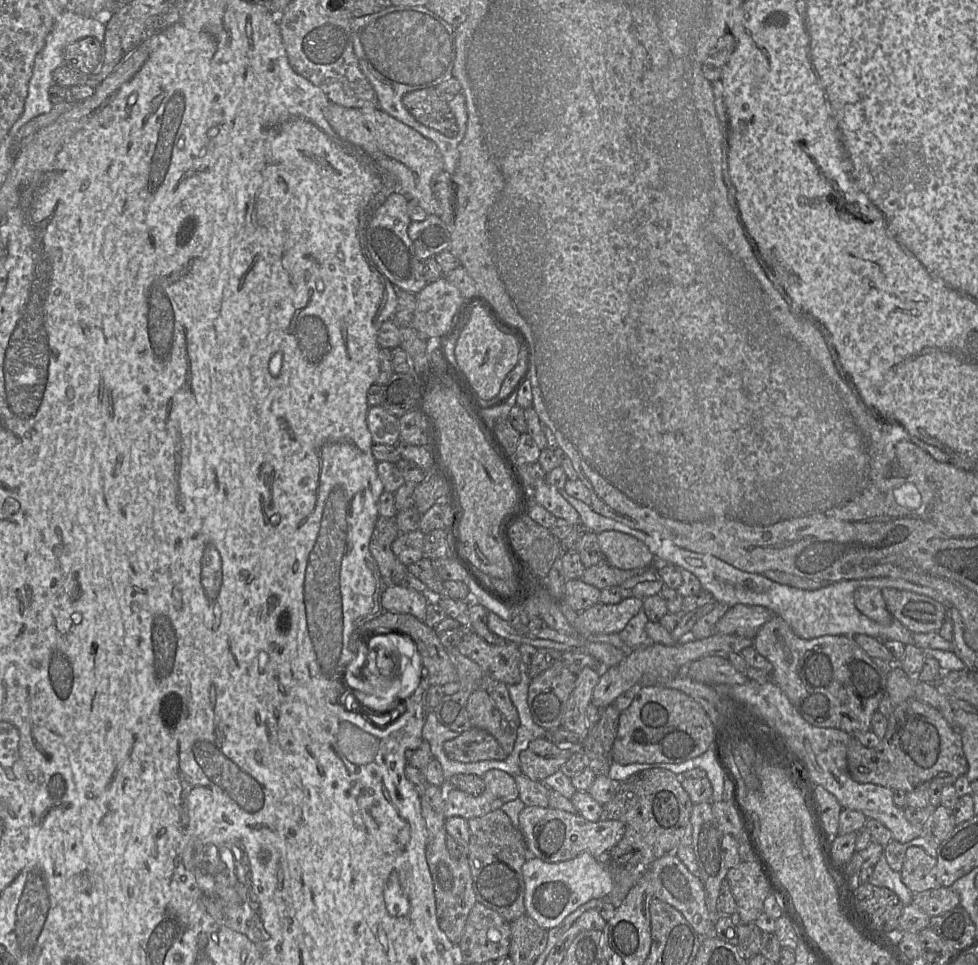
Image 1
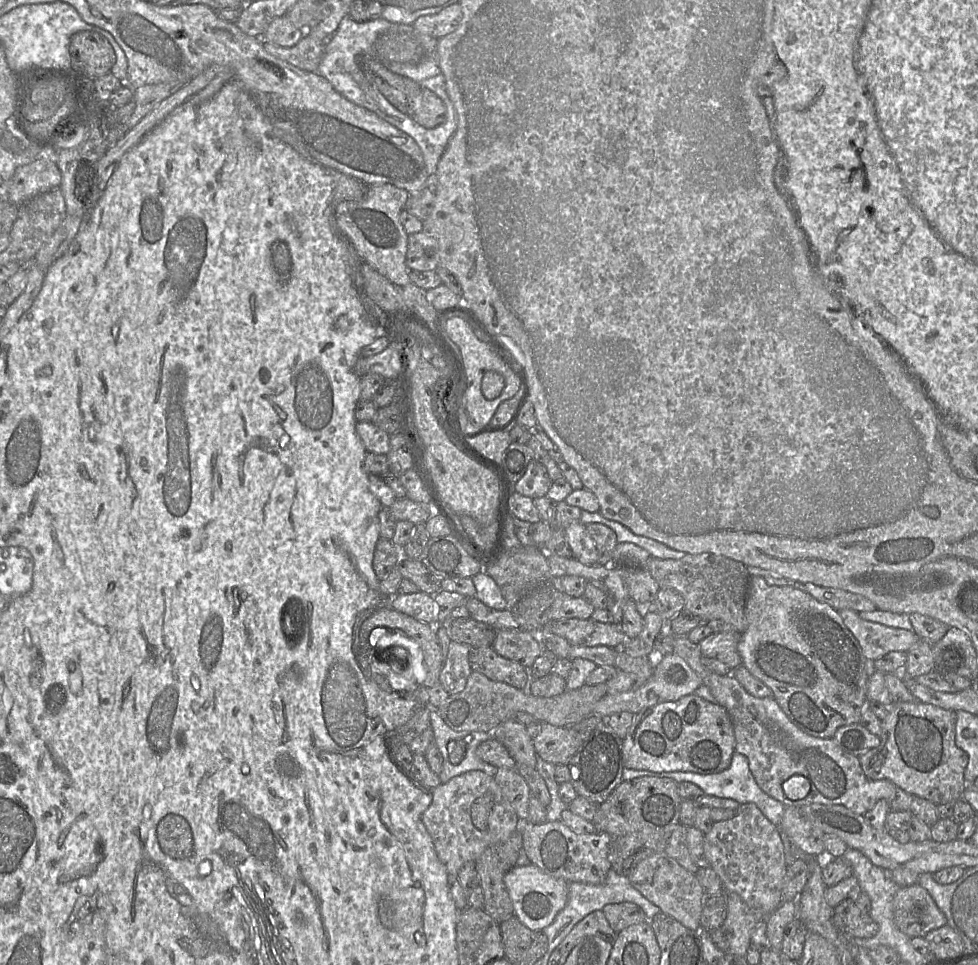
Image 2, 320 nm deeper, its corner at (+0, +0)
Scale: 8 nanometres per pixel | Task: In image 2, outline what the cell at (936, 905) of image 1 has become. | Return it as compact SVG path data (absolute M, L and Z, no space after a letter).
M918 883L900 887L893 900L893 912L897 927L911 939L947 924L932 896Z

